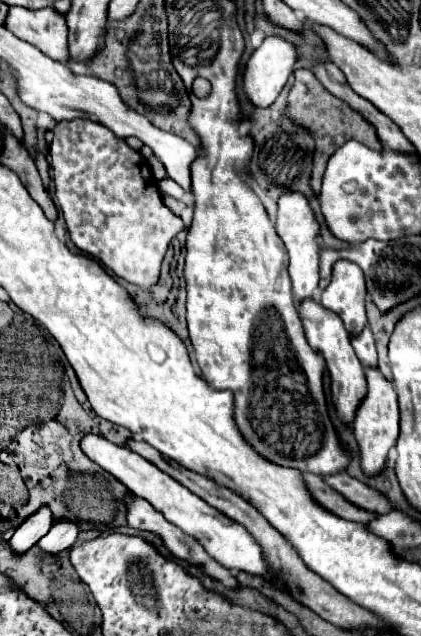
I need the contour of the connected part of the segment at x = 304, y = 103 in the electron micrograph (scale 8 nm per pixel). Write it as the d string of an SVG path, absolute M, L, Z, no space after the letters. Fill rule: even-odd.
M295 70L295 86L289 94L289 108L287 108L289 118L295 124L301 124L305 128L311 130L313 138L315 138L315 154L313 154L313 174L311 174L311 186L315 190L315 194L321 188L321 180L323 180L323 172L327 166L327 160L331 158L331 154L345 144L347 140L357 140L367 144L371 150L373 148L381 148L381 142L373 130L373 126L359 114L355 112L349 104L345 104L343 100L335 98L331 92L327 92L327 88L323 84L319 84L317 76L311 70Z

